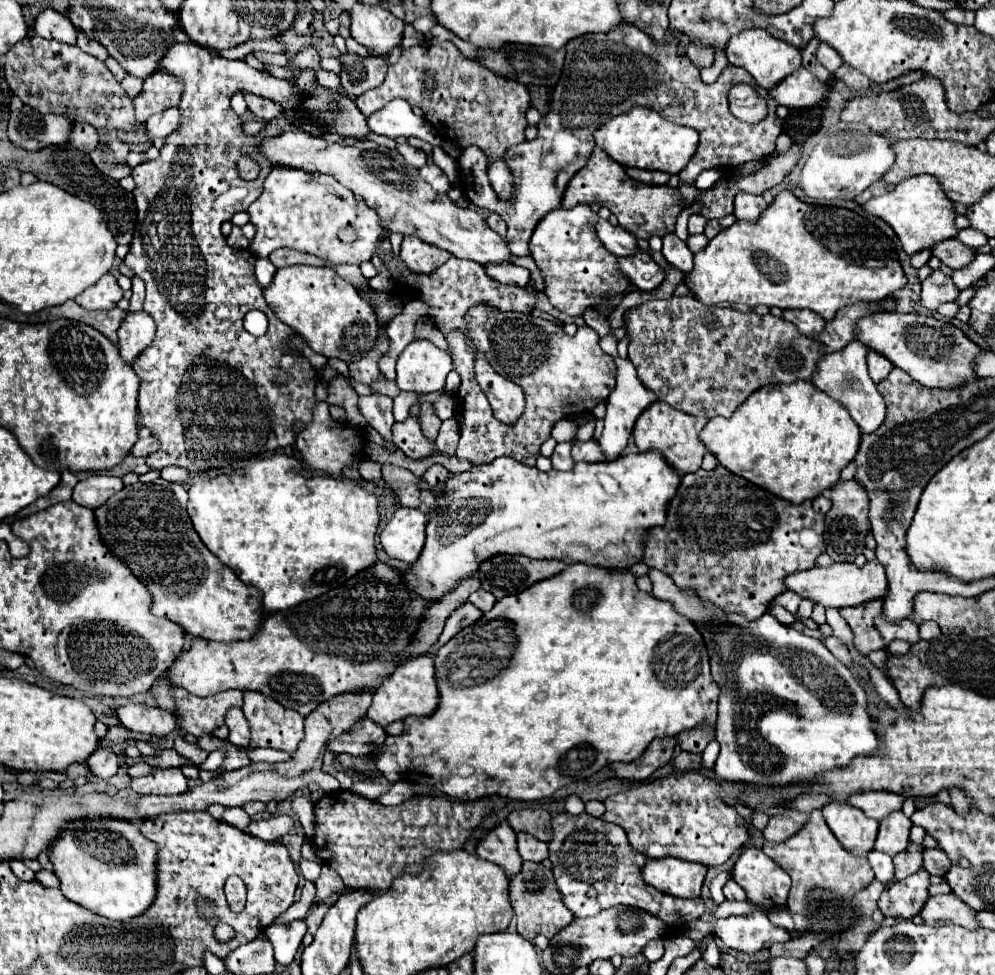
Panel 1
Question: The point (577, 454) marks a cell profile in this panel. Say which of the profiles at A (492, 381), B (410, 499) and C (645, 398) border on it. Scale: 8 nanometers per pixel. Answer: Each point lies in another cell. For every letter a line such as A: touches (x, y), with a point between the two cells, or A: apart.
A: apart
B: apart
C: touches (602, 450)

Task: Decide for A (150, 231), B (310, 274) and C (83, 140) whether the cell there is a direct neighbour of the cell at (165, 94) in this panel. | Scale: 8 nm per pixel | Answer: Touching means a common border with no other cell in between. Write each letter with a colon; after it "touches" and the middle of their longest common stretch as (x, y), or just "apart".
A: touches (179, 78)
B: apart
C: apart

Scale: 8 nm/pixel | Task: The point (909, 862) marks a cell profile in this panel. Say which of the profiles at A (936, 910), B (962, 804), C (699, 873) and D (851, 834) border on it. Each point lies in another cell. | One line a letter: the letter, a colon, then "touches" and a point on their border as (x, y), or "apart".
A: apart
B: apart
C: apart
D: apart

